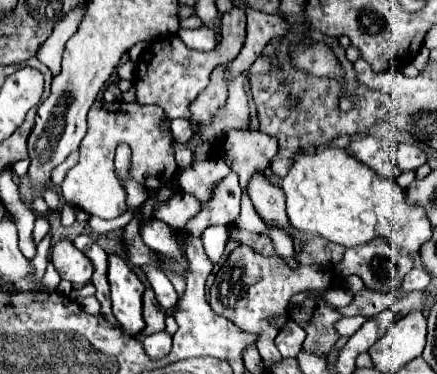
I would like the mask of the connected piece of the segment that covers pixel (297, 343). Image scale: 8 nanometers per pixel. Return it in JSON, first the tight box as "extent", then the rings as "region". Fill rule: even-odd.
{"extent":[276,320,306,358],"region":[[[294,320],[286,322],[286,328],[282,328],[276,336],[276,346],[284,358],[296,358],[302,350],[302,342],[306,338],[306,332],[294,324]]]}

